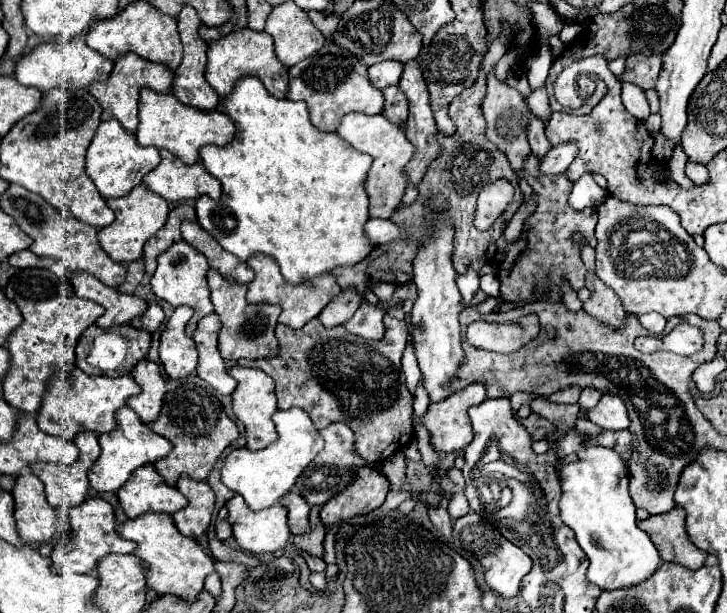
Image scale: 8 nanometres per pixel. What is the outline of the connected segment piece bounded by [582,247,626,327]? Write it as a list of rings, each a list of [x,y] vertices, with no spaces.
[[[584,247],[582,249],[582,261],[586,265],[586,287],[590,289],[590,299],[584,303],[584,311],[602,323],[608,323],[610,327],[620,327],[624,325],[624,309],[620,299],[614,295],[614,291],[604,285],[596,273],[594,273],[594,249]]]

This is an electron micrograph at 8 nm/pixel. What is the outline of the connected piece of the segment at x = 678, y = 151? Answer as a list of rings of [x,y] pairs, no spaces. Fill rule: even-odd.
[[[677,146],[673,150],[672,158],[669,162],[670,175],[676,183],[685,189],[694,187],[694,183],[686,176],[685,166],[688,160],[687,155],[684,153],[681,146]]]

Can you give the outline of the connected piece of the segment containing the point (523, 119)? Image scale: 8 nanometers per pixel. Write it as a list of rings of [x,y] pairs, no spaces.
[[[494,69],[488,73],[488,93],[486,93],[486,99],[484,99],[484,117],[486,117],[486,123],[488,123],[488,129],[486,129],[486,135],[492,143],[496,143],[500,147],[500,151],[504,151],[504,155],[508,157],[510,161],[510,167],[516,171],[516,169],[522,169],[522,163],[528,153],[530,153],[530,147],[528,147],[528,141],[526,141],[526,125],[528,125],[528,105],[524,101],[522,95],[518,95],[516,89],[510,89],[508,85],[504,85],[502,81],[496,79],[494,75]]]

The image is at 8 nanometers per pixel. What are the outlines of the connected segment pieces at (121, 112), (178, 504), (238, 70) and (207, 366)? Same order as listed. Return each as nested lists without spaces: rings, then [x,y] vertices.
[[[124,53],[120,55],[120,59],[114,61],[114,69],[110,71],[106,81],[100,83],[92,83],[88,87],[88,91],[100,101],[102,105],[102,121],[106,121],[108,117],[116,117],[128,131],[136,131],[138,127],[138,97],[140,97],[140,89],[148,87],[156,93],[170,93],[172,87],[172,71],[168,67],[164,67],[162,63],[152,63],[148,59],[138,57],[136,53]]]
[[[152,465],[138,467],[116,495],[128,517],[138,517],[146,511],[176,513],[188,503],[176,487],[166,485],[160,475],[156,475]]]
[[[250,27],[232,31],[226,37],[210,41],[206,55],[208,55],[206,81],[216,89],[220,97],[226,97],[232,91],[234,83],[246,75],[258,77],[268,89],[268,93],[272,93],[278,99],[284,99],[288,93],[288,69],[278,61],[274,53],[274,39],[266,31],[254,31]]]
[[[206,315],[200,319],[196,331],[194,331],[194,341],[198,347],[198,377],[208,381],[214,389],[218,389],[222,395],[232,395],[236,389],[236,379],[232,379],[226,373],[224,359],[220,357],[218,351],[218,331],[220,331],[220,321],[218,315]]]

